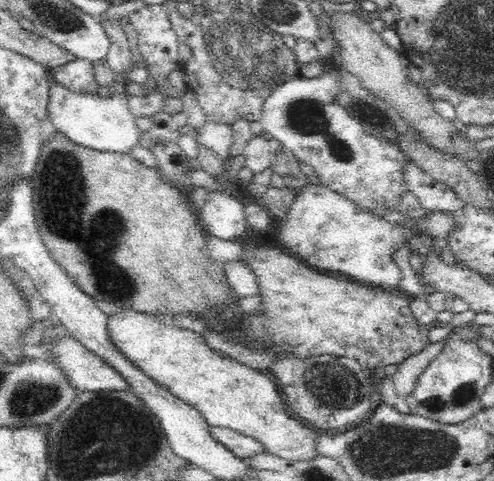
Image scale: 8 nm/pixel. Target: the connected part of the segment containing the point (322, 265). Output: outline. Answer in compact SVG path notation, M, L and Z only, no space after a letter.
M313 180L297 190L286 220L277 220L275 224L280 228L276 235L280 244L315 271L343 272L358 283L388 291L398 288L402 280L402 272L392 257L394 252L409 244L410 238L414 236L430 239L450 237L454 233L456 219L446 211L425 212L423 217L414 220L413 226L410 226L414 232L411 233Z

